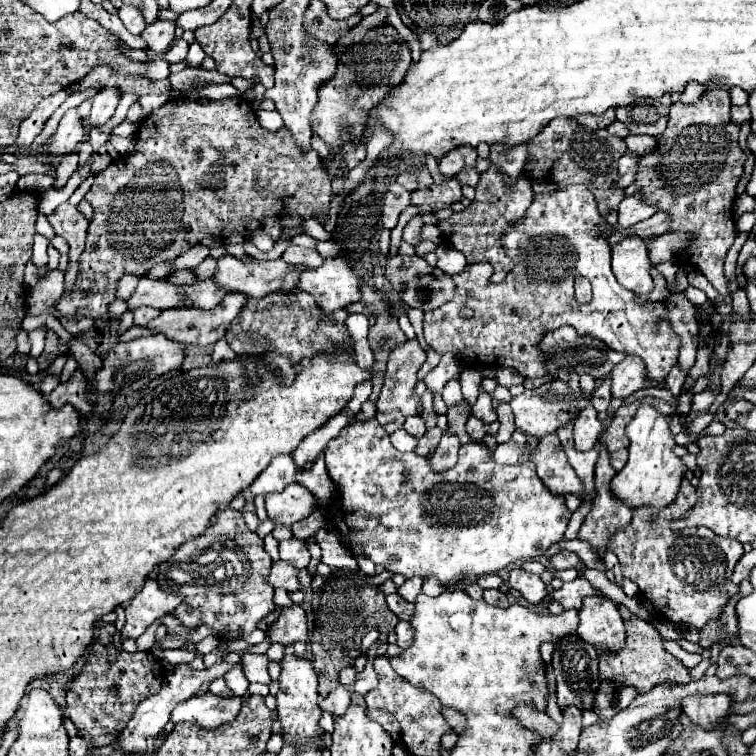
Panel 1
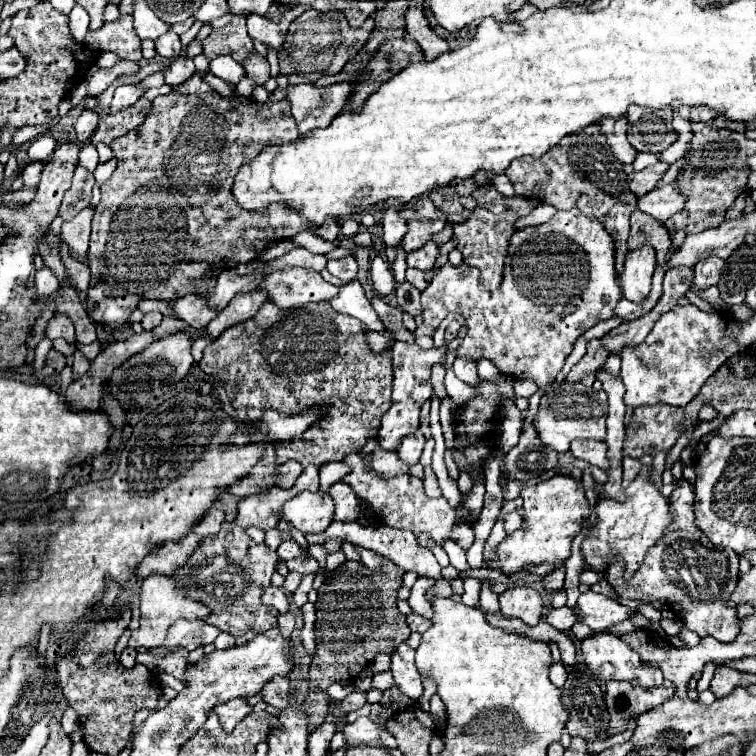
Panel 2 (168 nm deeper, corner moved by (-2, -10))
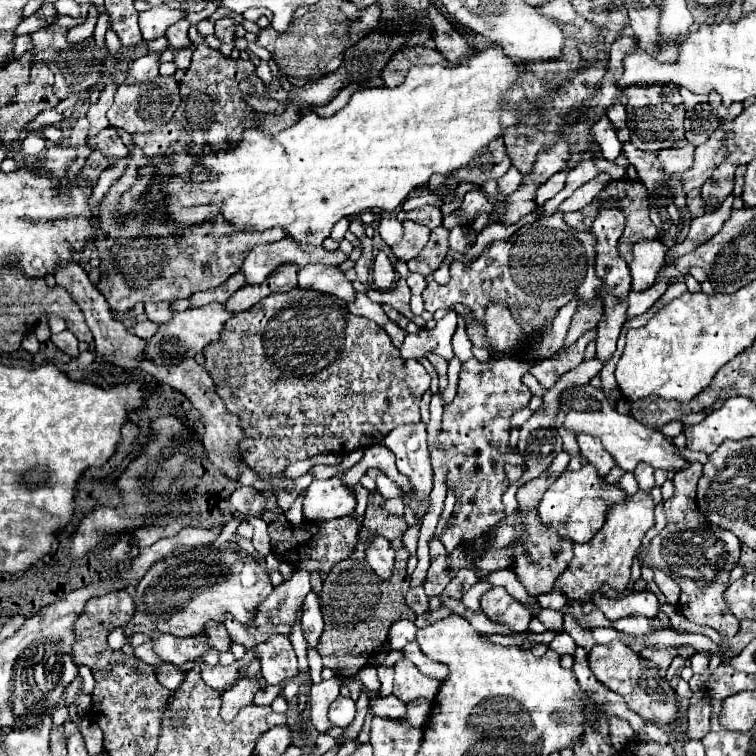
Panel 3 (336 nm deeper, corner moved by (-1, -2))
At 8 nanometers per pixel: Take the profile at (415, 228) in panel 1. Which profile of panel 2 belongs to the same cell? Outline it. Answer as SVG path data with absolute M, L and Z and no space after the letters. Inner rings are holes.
M431 240L423 248L419 248L419 252L407 254L407 266L423 270L423 272L429 272L435 266L437 256L439 256L439 244Z

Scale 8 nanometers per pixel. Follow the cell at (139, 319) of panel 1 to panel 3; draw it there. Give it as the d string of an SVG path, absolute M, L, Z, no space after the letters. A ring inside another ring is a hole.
M156 302L156 304L146 304L146 316L148 320L156 322L156 324L164 324L172 318L170 312L170 304L168 302Z

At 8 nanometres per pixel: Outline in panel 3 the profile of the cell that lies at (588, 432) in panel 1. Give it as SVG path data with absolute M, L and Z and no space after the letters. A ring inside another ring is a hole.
M578 434L578 444L580 444L582 456L586 456L588 462L596 466L600 476L606 476L610 472L610 468L614 468L616 460L604 450L604 446L602 446L602 442L598 438L586 436L586 434Z

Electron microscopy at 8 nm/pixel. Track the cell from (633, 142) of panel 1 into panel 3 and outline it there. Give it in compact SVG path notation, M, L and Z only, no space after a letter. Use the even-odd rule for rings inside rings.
M685 88L679 89L686 110L692 110L697 104L703 103L703 96L694 94Z

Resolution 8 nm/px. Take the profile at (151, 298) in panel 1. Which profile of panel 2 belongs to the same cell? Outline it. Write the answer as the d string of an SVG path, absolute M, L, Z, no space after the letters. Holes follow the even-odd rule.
M197 294L183 296L183 298L175 300L175 304L171 304L171 306L183 322L187 322L189 326L199 328L199 330L203 330L217 314L217 310L207 304L207 298L197 296Z

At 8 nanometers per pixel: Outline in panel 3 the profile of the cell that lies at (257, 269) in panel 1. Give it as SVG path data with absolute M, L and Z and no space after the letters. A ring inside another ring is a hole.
M310 264L300 268L298 288L328 292L346 302L354 300L354 294L356 294L352 288L352 282L348 282L346 276L336 266L322 266L322 264Z

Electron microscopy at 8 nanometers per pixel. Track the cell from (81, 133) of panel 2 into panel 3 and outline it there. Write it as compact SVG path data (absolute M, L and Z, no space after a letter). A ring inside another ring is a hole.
M108 82L108 84L106 84L106 88L100 92L98 102L96 102L96 104L92 104L92 106L88 108L86 118L88 118L88 122L90 122L90 130L88 130L88 134L90 134L90 136L98 134L102 128L106 128L106 126L108 126L106 110L110 108L110 104L112 104L112 100L114 100L114 92L116 92L116 88L118 88L118 86L116 86L114 82Z

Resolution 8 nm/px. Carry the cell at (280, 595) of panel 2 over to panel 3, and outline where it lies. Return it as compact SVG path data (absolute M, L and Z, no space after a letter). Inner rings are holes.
M190 548L182 554L166 556L150 566L146 576L136 586L136 612L126 626L126 636L134 632L150 634L152 638L168 632L174 636L202 634L208 620L224 622L224 614L230 612L238 622L250 624L254 618L252 606L260 604L272 592L268 572L256 560L240 564L240 558L232 550L208 550Z

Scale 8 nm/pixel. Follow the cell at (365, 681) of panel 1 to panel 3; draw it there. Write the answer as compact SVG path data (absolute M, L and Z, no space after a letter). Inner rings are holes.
M338 696L332 704L330 704L330 712L328 712L328 718L332 722L332 726L340 726L340 728L346 728L352 720L354 720L354 714L356 714L356 702L348 696Z

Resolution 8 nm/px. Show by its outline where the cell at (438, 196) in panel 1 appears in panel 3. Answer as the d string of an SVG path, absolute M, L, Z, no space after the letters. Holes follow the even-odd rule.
M404 220L404 238L396 246L392 246L392 252L396 258L408 262L420 254L420 250L426 246L426 240L430 236L430 228L414 222L414 220Z

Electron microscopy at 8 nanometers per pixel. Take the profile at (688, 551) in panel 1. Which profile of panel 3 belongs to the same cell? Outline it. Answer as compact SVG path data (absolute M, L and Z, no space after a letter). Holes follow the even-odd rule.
M690 464L688 468L684 470L678 470L676 476L672 478L674 482L674 496L668 498L664 502L664 514L666 514L666 528L656 534L648 546L648 556L638 556L640 560L640 566L648 566L648 568L660 568L664 570L672 580L676 580L676 584L680 586L680 602L678 602L678 610L694 624L702 624L702 626L710 626L714 628L722 638L732 638L738 628L740 628L740 622L736 616L732 616L728 612L728 606L722 598L726 586L728 586L728 578L730 578L730 570L738 564L738 558L740 558L740 540L730 532L730 530L724 530L720 526L712 526L696 508L696 482L702 474L702 464Z

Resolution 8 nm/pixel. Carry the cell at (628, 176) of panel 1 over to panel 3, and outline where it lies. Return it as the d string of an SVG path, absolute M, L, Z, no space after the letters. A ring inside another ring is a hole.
M688 144L684 148L680 148L680 150L674 150L674 148L672 150L662 150L656 156L658 156L658 162L662 164L662 172L672 176L672 174L678 174L678 172L682 172L682 170L692 166L694 146Z

